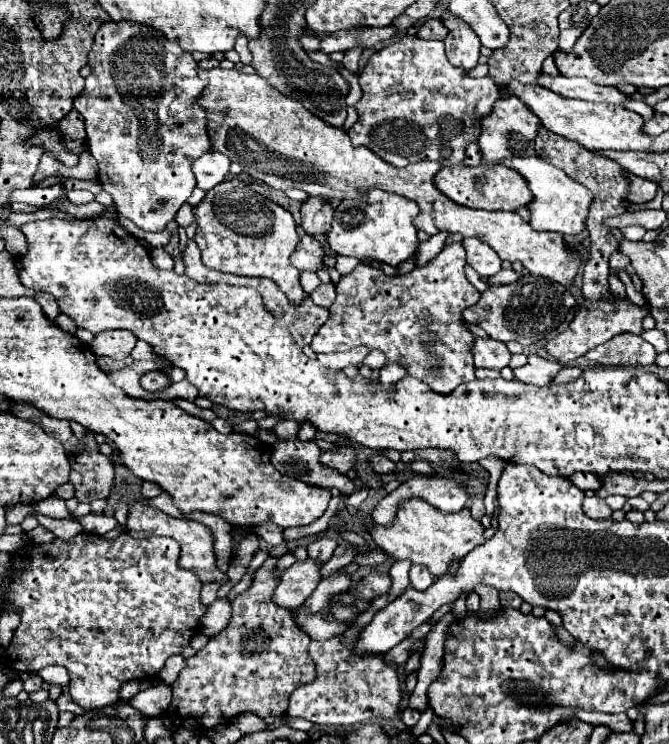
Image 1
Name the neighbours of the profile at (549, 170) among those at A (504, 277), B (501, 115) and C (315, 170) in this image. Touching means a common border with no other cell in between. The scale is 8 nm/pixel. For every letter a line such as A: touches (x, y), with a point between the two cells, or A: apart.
A: apart
B: touches (515, 156)
C: touches (544, 231)

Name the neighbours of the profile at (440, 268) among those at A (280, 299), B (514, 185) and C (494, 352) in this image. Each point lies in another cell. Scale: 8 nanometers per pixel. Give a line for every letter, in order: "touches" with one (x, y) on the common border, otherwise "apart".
A: touches (321, 326)
B: apart
C: touches (471, 353)

